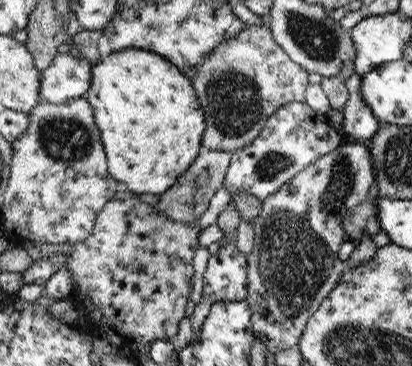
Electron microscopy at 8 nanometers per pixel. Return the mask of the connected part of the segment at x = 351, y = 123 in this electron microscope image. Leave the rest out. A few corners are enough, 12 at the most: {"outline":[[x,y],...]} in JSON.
{"outline":[[361,76],[345,80],[349,99],[342,114],[343,135],[373,138],[380,121],[365,105]]}

